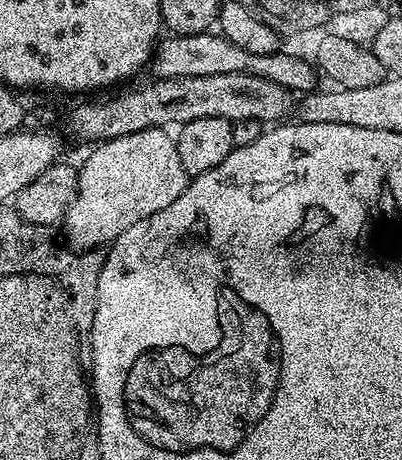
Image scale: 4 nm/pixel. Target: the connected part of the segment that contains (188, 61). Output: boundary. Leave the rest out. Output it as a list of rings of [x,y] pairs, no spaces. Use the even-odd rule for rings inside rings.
[[[201,31],[195,35],[171,34],[170,39],[163,38],[157,44],[152,56],[153,78],[167,79],[168,77],[216,77],[216,73],[244,73],[252,77],[264,77],[268,81],[276,81],[291,91],[291,93],[309,93],[319,86],[319,72],[315,64],[298,55],[289,55],[286,49],[280,49],[275,55],[248,53],[248,49],[240,49],[240,45],[232,45],[220,33]]]

